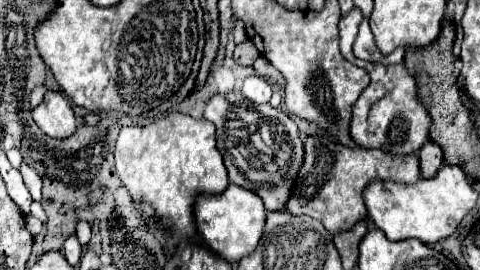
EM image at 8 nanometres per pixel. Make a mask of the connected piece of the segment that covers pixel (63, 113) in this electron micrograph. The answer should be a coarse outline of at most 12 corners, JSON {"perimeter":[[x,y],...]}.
{"perimeter":[[47,91],[33,119],[53,139],[75,131],[65,95]]}

